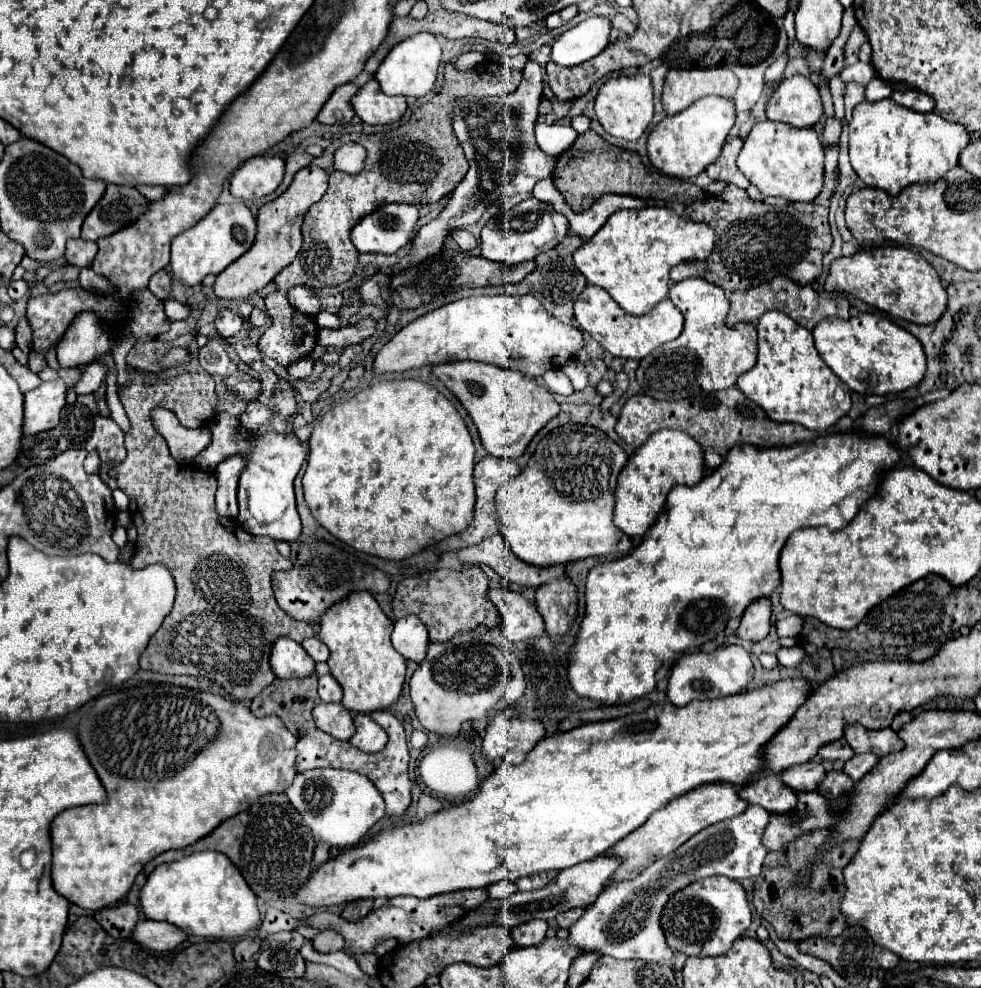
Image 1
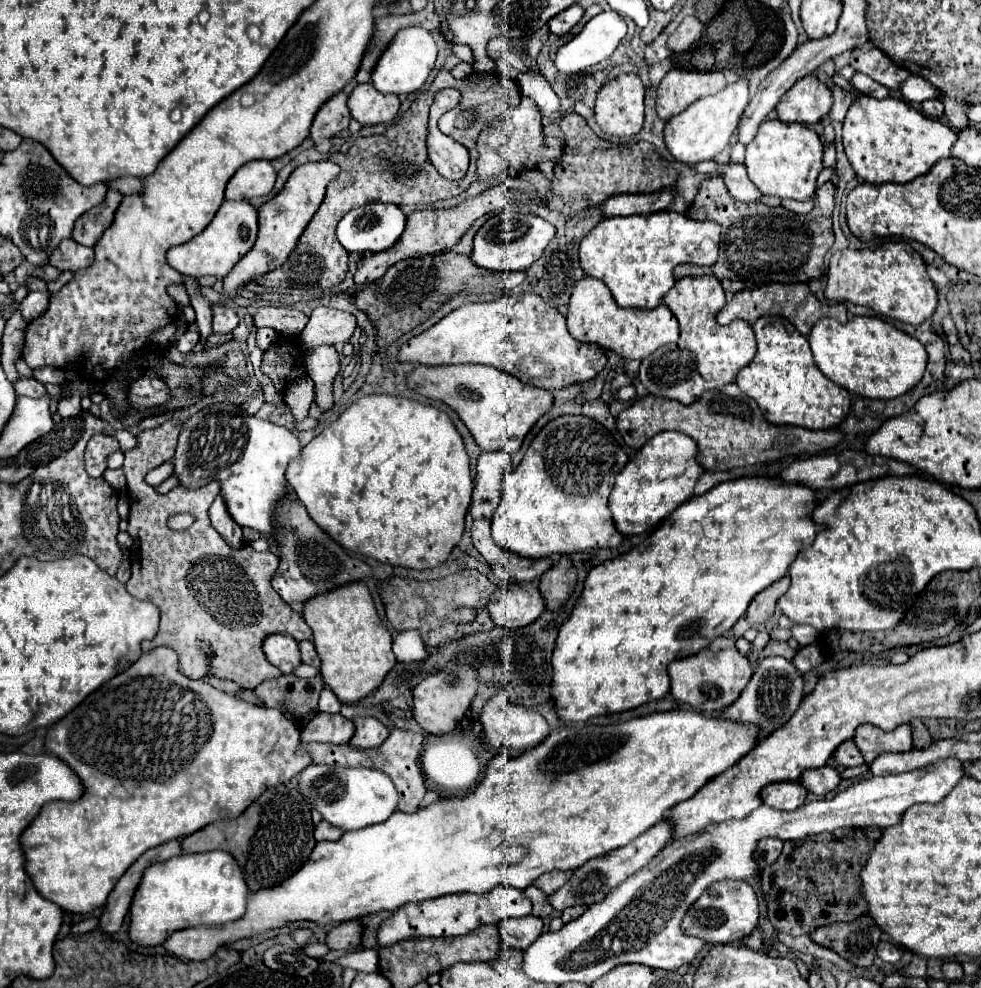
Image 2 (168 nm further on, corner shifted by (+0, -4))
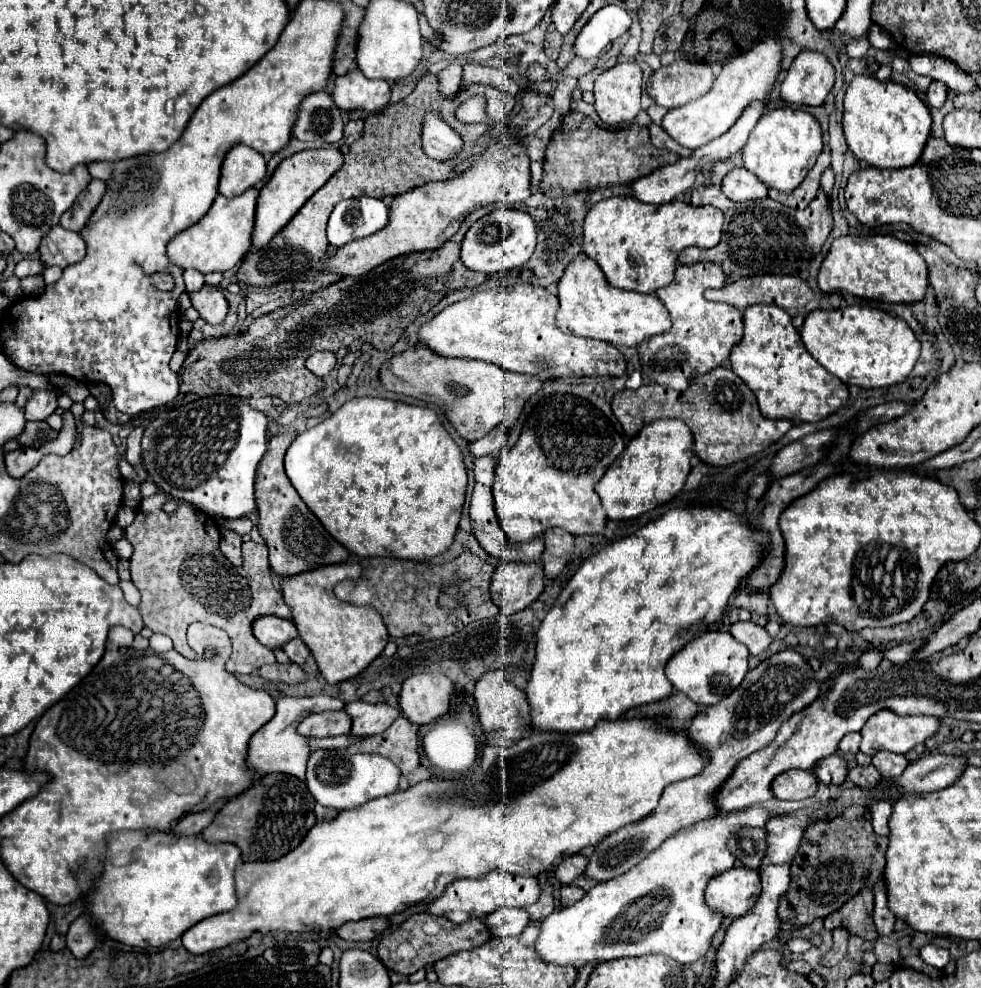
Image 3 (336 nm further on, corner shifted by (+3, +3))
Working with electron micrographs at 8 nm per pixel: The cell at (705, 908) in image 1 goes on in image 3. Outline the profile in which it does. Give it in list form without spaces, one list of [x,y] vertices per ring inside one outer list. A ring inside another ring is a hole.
[[[734,867],[722,875],[716,875],[706,889],[708,905],[732,917],[742,917],[758,895],[760,873],[748,867]]]

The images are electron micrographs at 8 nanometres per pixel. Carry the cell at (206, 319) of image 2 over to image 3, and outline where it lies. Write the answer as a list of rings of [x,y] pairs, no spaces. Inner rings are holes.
[[[186,269],[184,271],[184,283],[186,283],[186,293],[192,293],[204,285],[204,275],[196,269]]]

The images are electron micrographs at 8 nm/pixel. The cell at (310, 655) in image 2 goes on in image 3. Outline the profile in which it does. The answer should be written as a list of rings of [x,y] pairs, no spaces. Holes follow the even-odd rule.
[[[300,637],[288,641],[288,643],[282,647],[282,651],[284,651],[284,653],[288,655],[288,659],[290,659],[292,663],[296,663],[296,665],[302,665],[302,663],[308,659],[308,655],[310,655],[310,651],[306,649],[306,645],[302,643]]]

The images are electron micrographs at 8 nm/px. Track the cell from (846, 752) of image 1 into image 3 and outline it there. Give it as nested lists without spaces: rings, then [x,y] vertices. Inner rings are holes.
[[[854,731],[854,733],[846,733],[840,741],[840,753],[844,755],[856,755],[858,753],[858,745],[860,745],[860,733]]]

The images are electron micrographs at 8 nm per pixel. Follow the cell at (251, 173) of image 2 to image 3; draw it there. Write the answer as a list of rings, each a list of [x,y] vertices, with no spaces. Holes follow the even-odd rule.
[[[246,145],[230,149],[220,167],[218,193],[224,197],[236,197],[246,189],[260,183],[266,175],[264,157]]]

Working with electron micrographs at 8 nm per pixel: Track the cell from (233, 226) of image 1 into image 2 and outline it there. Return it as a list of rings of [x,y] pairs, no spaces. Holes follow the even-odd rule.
[[[223,202],[217,210],[211,224],[197,234],[191,242],[181,246],[173,246],[167,252],[167,262],[183,276],[201,278],[201,276],[215,276],[223,278],[231,272],[231,268],[253,248],[257,238],[257,210],[245,202]]]

